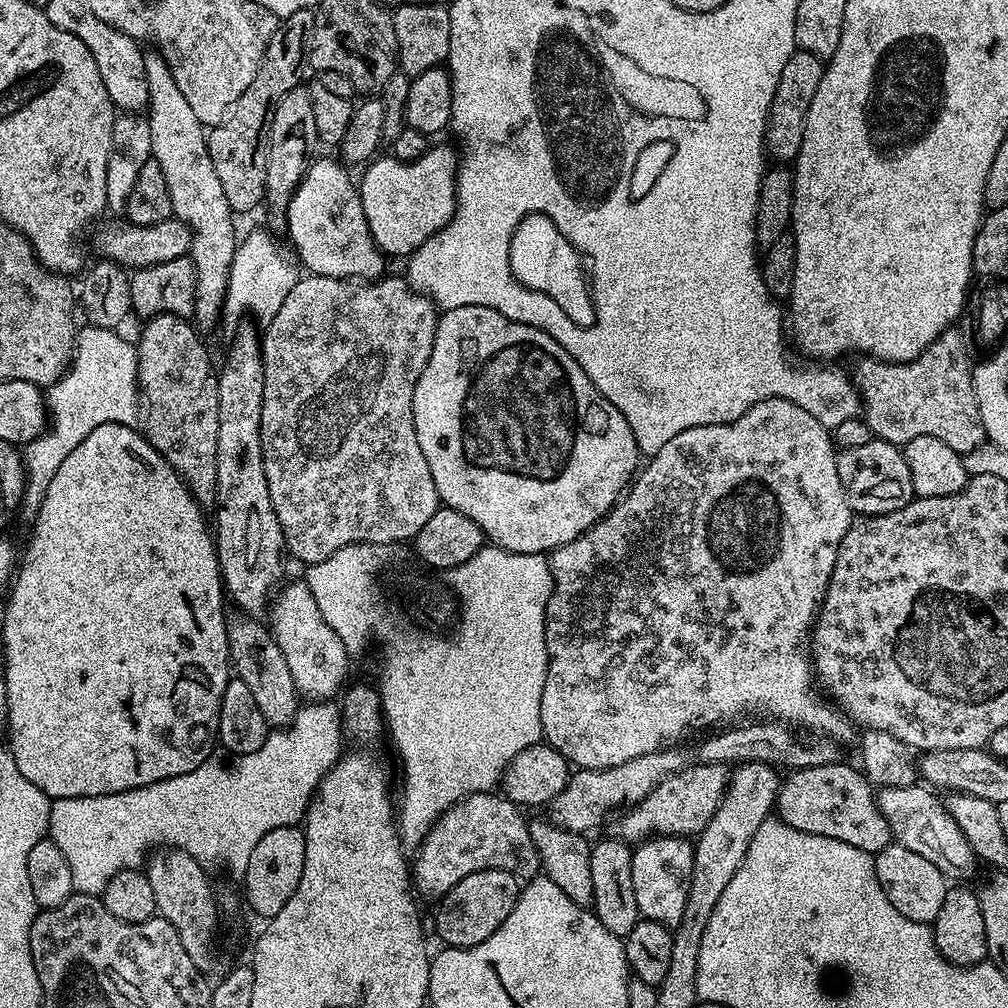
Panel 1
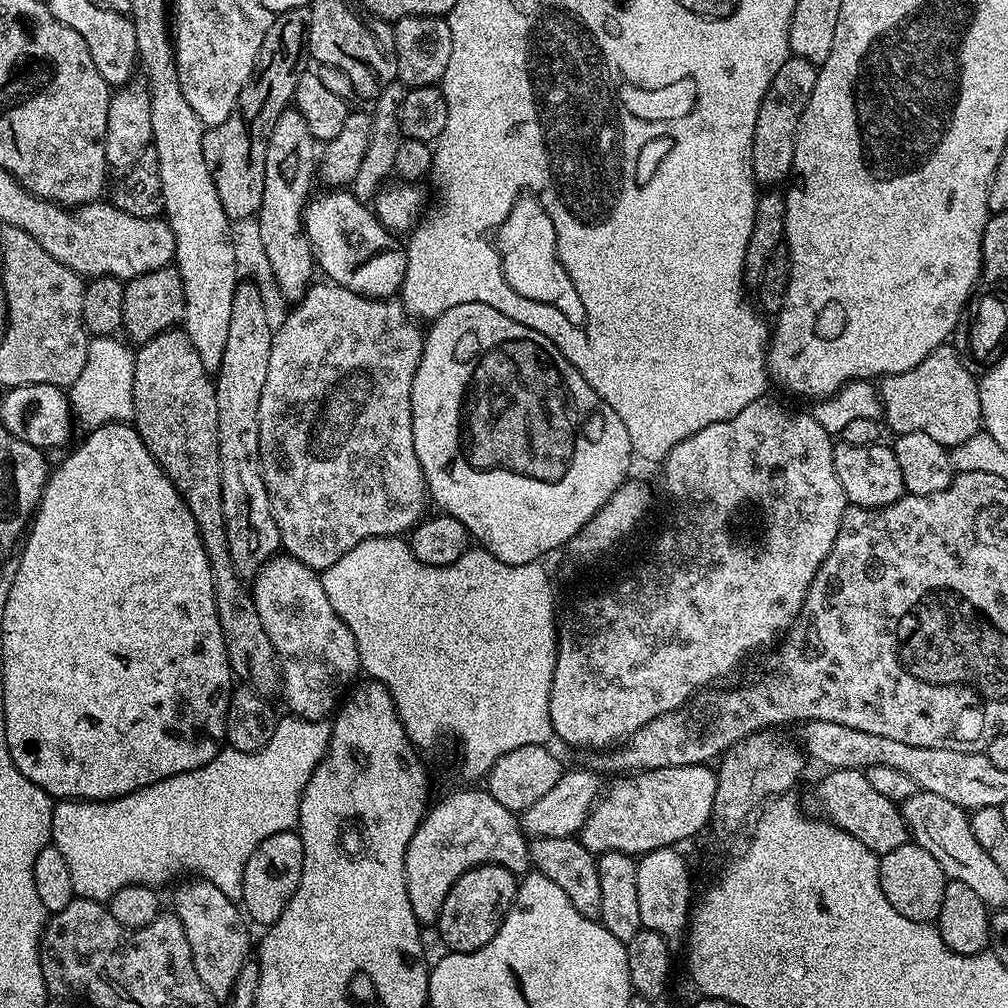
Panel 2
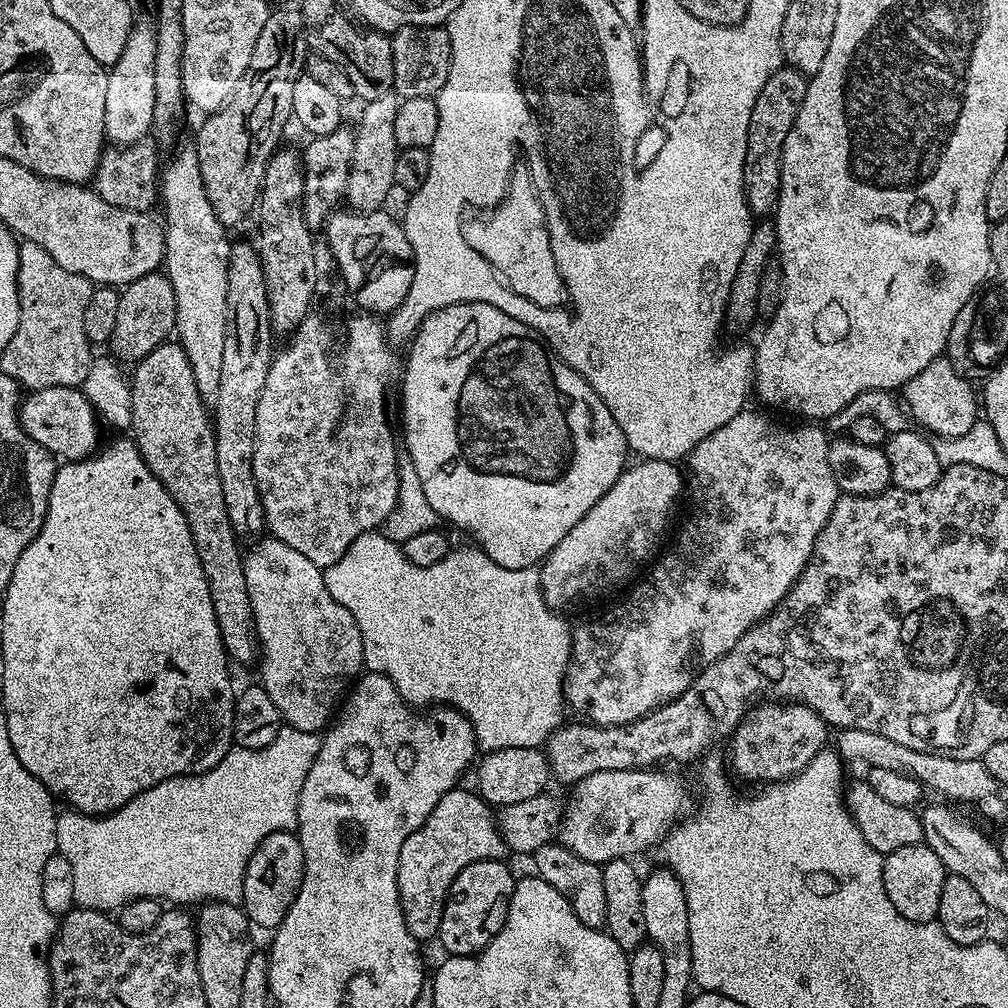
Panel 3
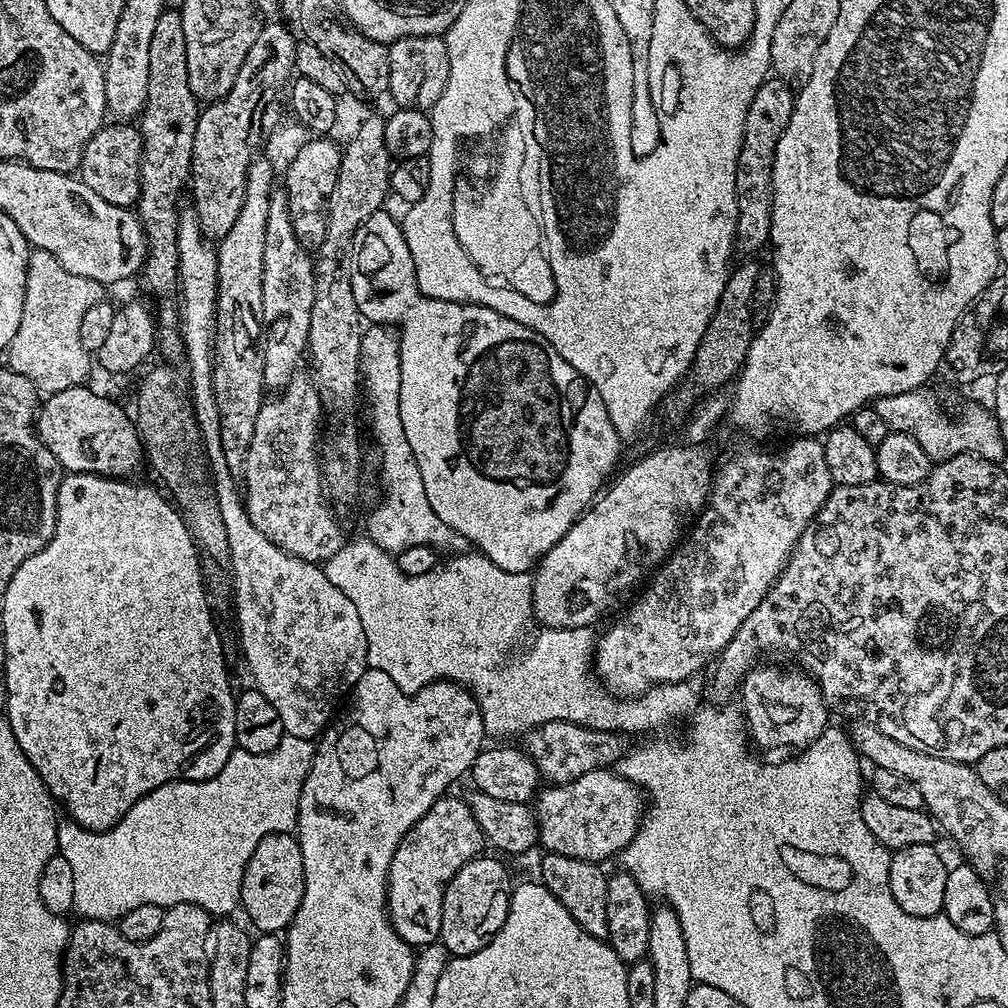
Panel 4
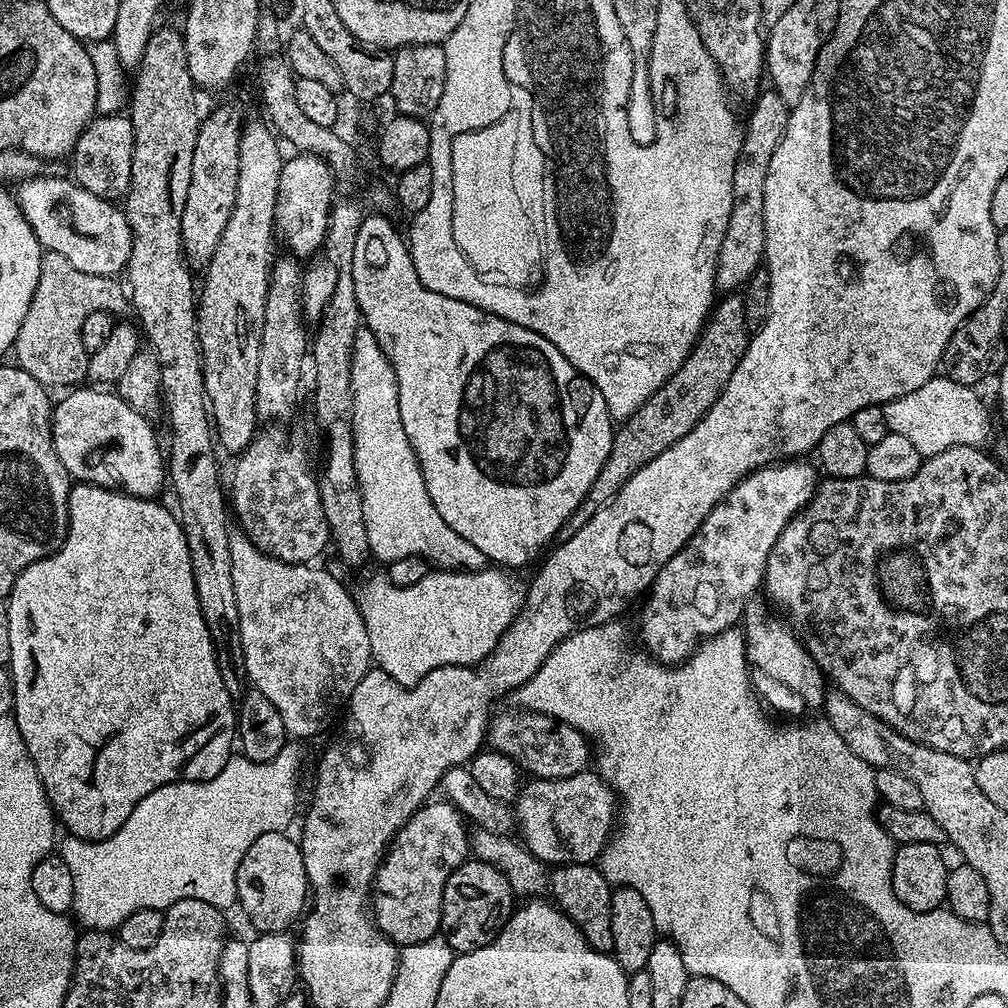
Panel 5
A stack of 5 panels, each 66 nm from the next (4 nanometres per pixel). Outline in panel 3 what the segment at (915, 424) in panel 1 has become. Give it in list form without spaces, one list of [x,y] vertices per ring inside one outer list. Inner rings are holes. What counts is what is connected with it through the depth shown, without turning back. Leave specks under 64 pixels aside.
[[[941,358],[930,362],[926,370],[908,380],[902,389],[902,404],[907,415],[911,419],[913,416],[921,424],[921,429],[929,428],[933,437],[961,436],[978,419],[978,392],[972,389],[971,383],[973,381],[959,372],[951,359]]]

